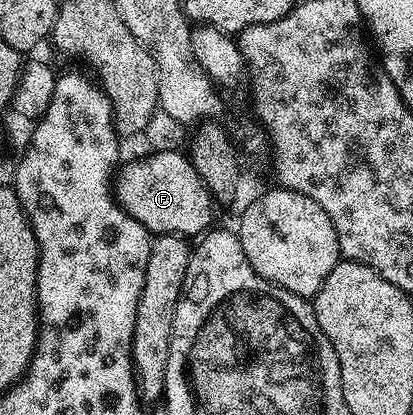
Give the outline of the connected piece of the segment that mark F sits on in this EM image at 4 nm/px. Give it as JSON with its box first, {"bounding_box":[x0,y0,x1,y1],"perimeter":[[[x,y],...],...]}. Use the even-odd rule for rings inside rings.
{"bounding_box":[114,149,214,239],"perimeter":[[[161,149],[149,154],[149,157],[144,157],[141,161],[119,166],[114,177],[117,205],[131,217],[138,219],[138,223],[142,223],[142,227],[146,227],[153,235],[174,233],[192,239],[203,234],[213,224],[214,202],[208,194],[208,188],[194,171],[191,160],[175,149]]]}

